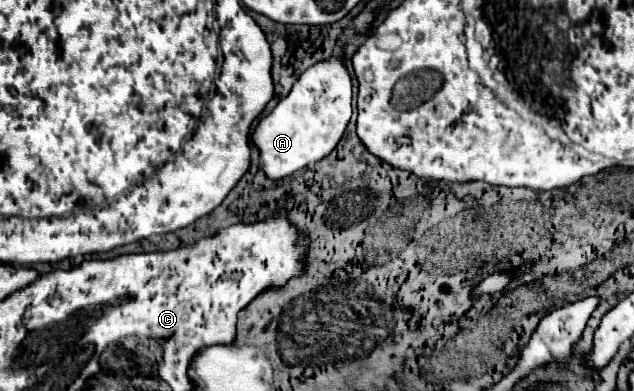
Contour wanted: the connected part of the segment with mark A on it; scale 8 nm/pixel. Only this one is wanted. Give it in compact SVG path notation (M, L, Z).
M339 55L321 61L301 73L291 93L277 103L271 115L261 119L253 141L261 153L261 169L269 179L281 179L311 163L321 161L339 143L351 119L351 77Z

